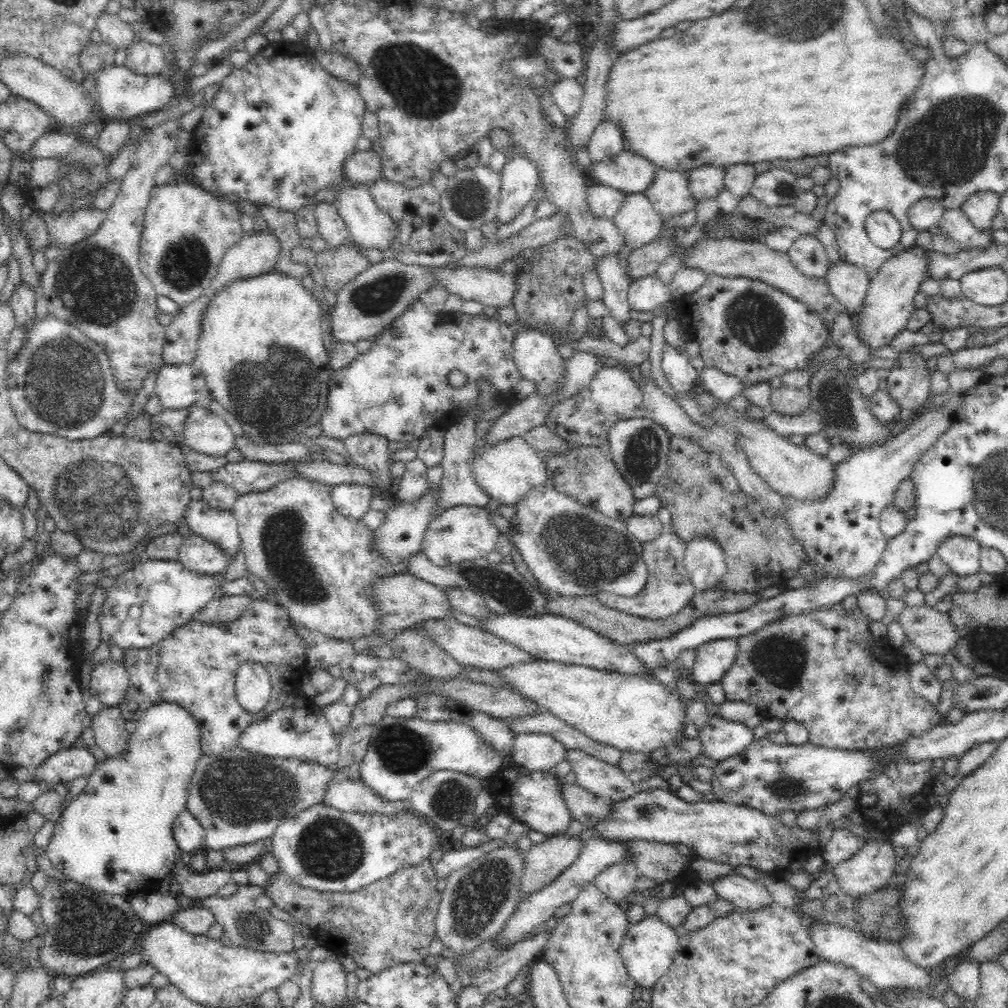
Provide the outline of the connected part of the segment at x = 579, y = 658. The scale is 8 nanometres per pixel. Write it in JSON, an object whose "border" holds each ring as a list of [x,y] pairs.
{"border":[[[492,612],[488,619],[480,621],[485,626],[484,632],[496,635],[501,640],[512,644],[513,647],[528,652],[534,659],[554,661],[561,664],[578,664],[598,670],[619,672],[620,674],[650,674],[652,672],[652,669],[648,669],[636,656],[631,654],[629,646],[615,642],[607,638],[606,635],[599,634],[592,630],[592,628],[585,628],[564,616],[552,615],[551,613],[547,613],[545,616],[498,615]]]}

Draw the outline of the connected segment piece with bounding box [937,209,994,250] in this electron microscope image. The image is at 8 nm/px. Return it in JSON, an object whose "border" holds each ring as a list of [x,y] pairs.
{"border":[[[945,209],[937,224],[941,234],[951,237],[962,250],[984,249],[993,244],[993,229],[978,230],[961,211],[961,209]]]}

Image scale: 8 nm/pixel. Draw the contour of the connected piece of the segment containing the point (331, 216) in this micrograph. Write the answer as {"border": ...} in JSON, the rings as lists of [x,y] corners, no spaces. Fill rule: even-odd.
{"border":[[[322,201],[317,202],[313,209],[319,236],[326,240],[327,249],[338,248],[346,244],[349,238],[349,228],[340,217],[338,207],[334,203]]]}

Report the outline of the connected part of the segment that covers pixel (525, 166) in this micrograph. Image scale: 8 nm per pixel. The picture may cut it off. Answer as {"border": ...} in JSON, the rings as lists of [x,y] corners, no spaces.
{"border":[[[512,155],[500,174],[500,202],[496,211],[499,225],[512,222],[533,199],[536,188],[541,183],[538,167],[526,155]]]}

